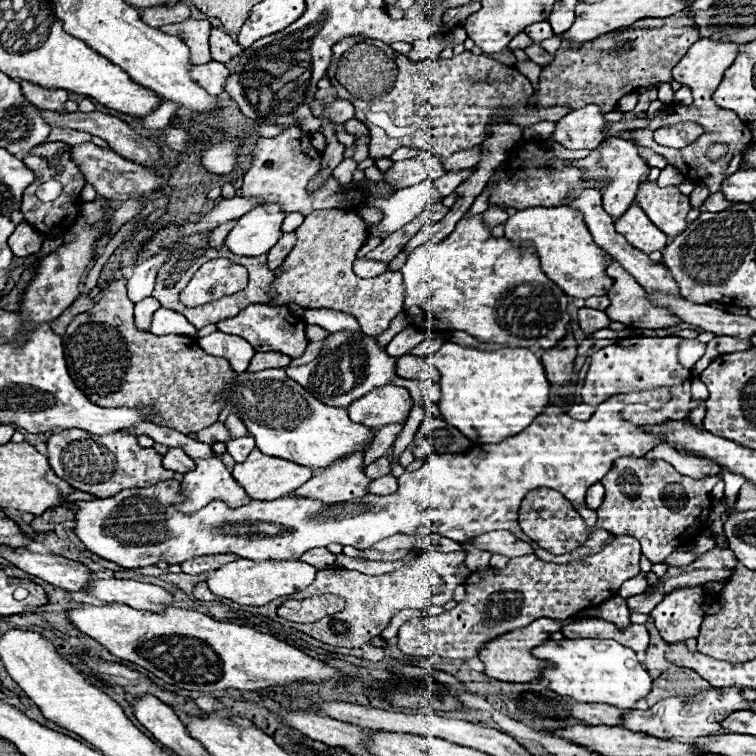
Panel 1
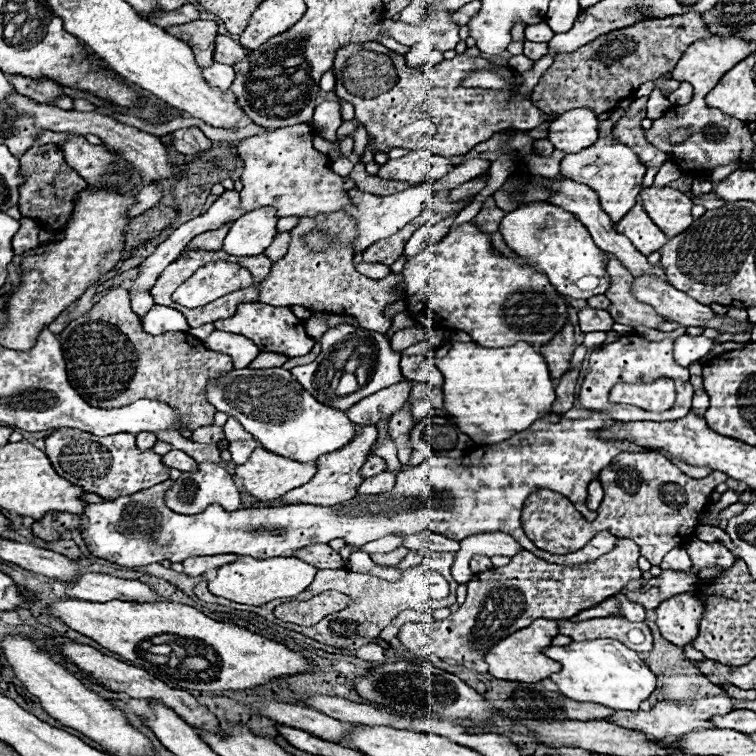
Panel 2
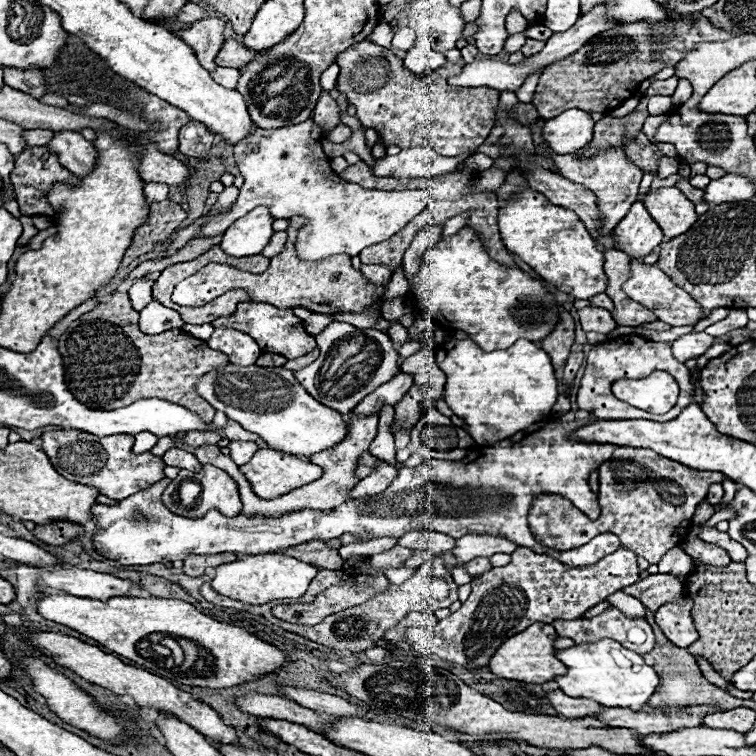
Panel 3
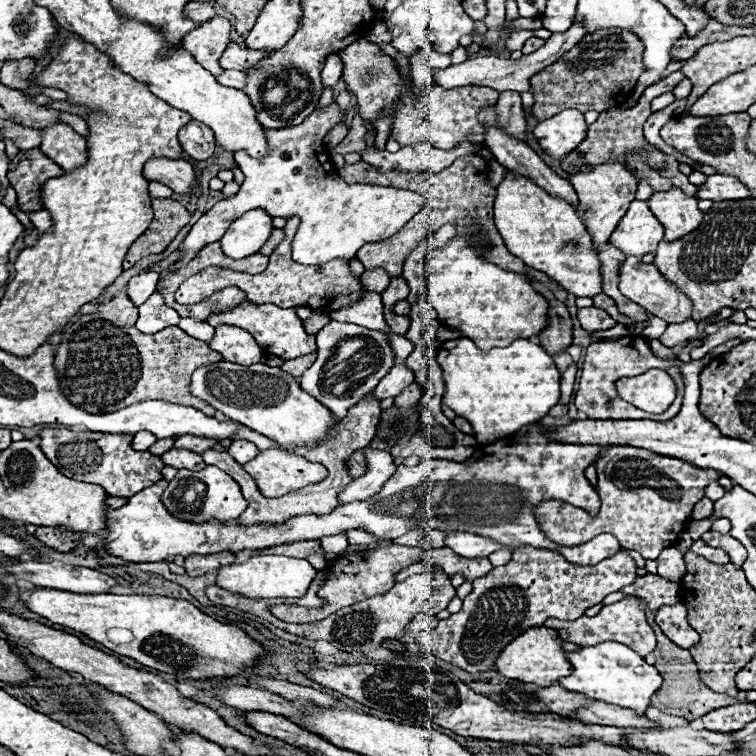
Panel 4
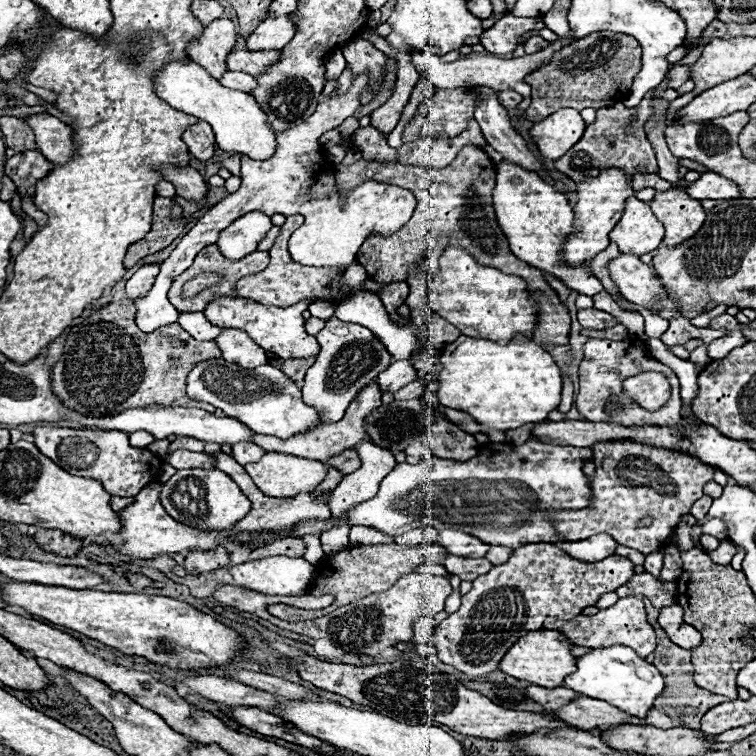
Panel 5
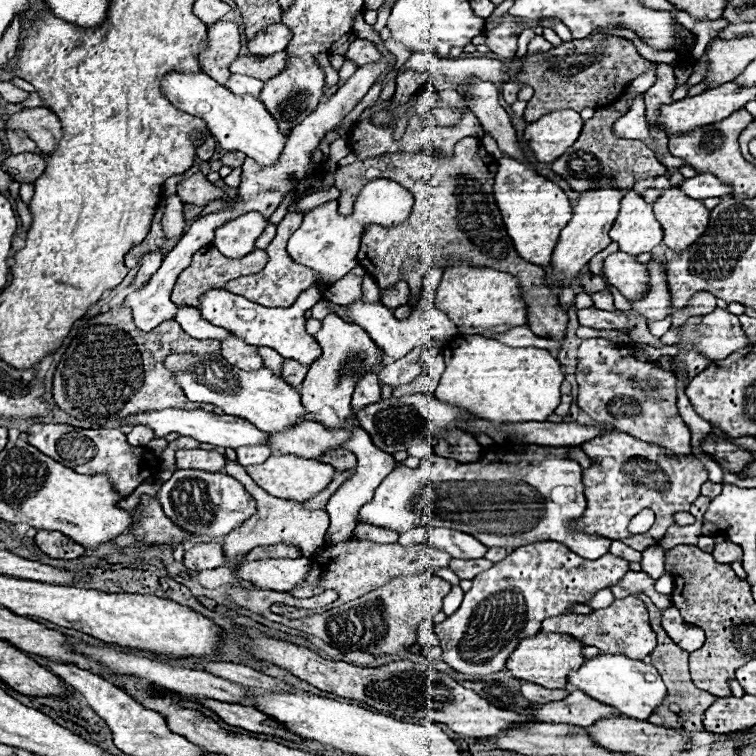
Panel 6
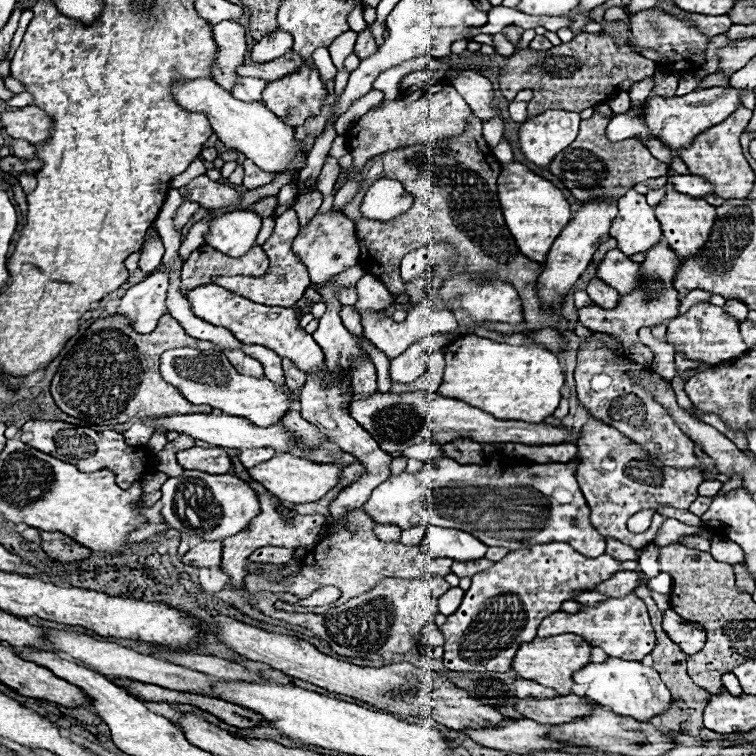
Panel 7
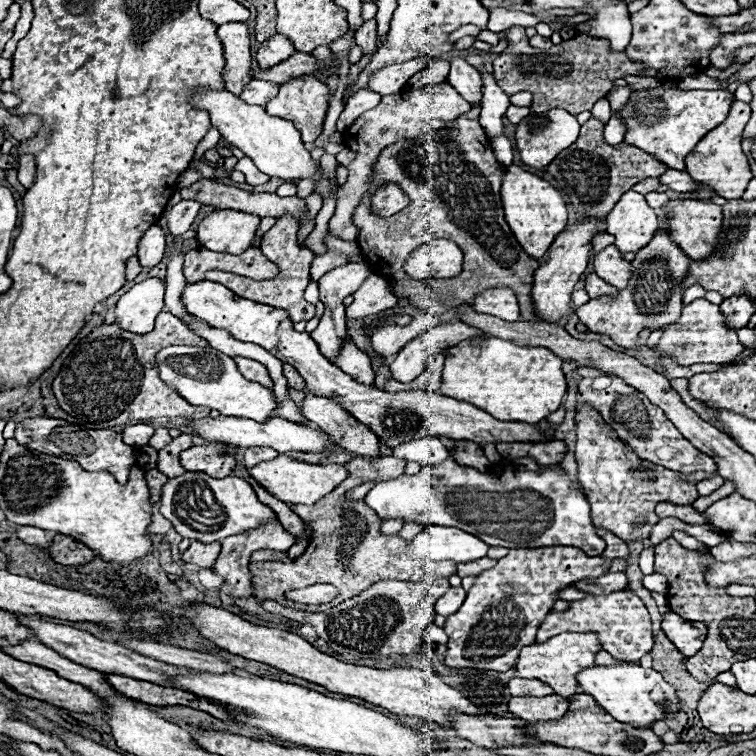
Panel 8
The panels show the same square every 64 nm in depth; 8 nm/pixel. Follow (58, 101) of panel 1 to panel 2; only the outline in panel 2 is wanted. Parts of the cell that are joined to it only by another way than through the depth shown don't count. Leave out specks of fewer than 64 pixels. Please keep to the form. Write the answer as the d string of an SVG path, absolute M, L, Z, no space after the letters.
M6 74L8 80L12 82L12 86L16 88L18 94L38 102L38 104L48 104L54 106L54 100L64 96L62 86L58 86L56 82L48 82L48 80L32 80L26 76L10 76Z

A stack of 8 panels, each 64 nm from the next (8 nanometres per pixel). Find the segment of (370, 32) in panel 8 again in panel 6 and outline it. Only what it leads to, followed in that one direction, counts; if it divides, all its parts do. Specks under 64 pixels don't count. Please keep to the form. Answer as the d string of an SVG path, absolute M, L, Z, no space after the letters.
M356 38L350 46L348 46L348 50L346 50L346 54L344 54L344 58L346 60L352 60L358 68L362 66L362 64L370 64L370 62L374 62L374 60L380 60L380 52L378 52L378 48L372 44L372 42L368 42L368 40L360 40L360 38Z

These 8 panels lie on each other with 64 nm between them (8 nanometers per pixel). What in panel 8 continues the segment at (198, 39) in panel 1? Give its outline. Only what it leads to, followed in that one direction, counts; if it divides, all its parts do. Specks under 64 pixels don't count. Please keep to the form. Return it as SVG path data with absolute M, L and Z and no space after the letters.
M230 22L218 26L218 38L224 48L224 70L222 78L226 82L228 92L242 92L246 82L250 80L250 40L248 26L244 22Z

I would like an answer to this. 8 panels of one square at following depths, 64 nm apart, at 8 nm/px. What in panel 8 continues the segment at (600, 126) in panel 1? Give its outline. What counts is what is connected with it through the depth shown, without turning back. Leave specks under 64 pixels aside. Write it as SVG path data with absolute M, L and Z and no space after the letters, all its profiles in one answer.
M552 108L542 114L526 116L516 128L516 144L518 144L518 152L522 156L522 162L532 168L548 166L558 156L558 152L562 152L564 148L574 144L574 140L578 138L578 130L580 130L580 124L578 124L576 116L562 108Z

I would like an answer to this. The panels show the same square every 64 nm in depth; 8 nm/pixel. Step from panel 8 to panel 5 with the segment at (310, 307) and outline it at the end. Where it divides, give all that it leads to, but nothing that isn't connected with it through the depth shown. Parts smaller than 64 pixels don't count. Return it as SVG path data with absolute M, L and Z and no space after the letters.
M288 216L286 224L280 228L280 236L276 238L274 246L270 248L270 264L266 266L264 272L258 274L248 274L242 276L236 282L236 292L242 298L254 300L258 304L264 306L280 306L280 308L288 308L300 300L310 300L310 302L330 302L330 304L340 304L348 292L344 288L342 282L342 272L340 268L314 268L314 266L302 266L298 262L294 262L288 254L288 240L292 236L292 232L300 226L300 216Z

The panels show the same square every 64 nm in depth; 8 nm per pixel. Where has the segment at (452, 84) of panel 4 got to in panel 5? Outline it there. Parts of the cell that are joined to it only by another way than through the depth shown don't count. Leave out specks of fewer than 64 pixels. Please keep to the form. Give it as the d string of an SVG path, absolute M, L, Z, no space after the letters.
M570 30L568 36L558 36L558 40L550 42L548 48L542 48L534 54L524 54L522 58L508 58L508 60L486 54L486 56L468 56L468 58L444 64L444 62L440 62L440 56L436 56L436 54L414 52L412 54L412 64L416 68L422 68L430 76L434 86L438 86L438 88L462 88L462 86L472 88L472 86L486 84L488 88L494 88L496 92L516 90L518 94L522 94L526 98L526 96L530 96L530 86L524 82L526 72L532 72L534 68L540 68L542 64L546 64L546 60L550 60L550 56L554 56L554 52L558 52L558 48L564 48L564 44L572 44L574 40L576 40L576 34L574 34L574 30Z

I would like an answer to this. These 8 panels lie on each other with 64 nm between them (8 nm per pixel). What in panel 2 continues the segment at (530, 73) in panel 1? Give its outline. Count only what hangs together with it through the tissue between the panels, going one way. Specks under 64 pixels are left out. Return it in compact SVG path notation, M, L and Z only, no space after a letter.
M524 54L512 56L508 62L508 65L519 73L531 70L534 67L534 64L535 62L524 56Z

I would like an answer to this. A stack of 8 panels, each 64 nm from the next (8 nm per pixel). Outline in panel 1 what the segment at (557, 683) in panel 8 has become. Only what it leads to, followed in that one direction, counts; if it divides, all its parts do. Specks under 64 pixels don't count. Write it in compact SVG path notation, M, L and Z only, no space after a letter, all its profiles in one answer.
M534 620L530 626L516 628L514 632L506 632L506 636L498 636L498 640L490 640L490 644L486 644L482 652L478 652L480 662L484 662L484 674L500 682L518 682L518 684L538 678L544 662L536 660L530 654L530 650L546 642L550 634L558 632L560 628L562 628L562 622L556 622L556 620Z

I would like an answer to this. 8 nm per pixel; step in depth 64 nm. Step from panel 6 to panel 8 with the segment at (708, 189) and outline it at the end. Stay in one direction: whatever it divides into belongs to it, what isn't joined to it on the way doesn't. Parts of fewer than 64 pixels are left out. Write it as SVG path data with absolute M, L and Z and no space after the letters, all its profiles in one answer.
M666 170L658 180L674 192L694 192L694 188L704 186L702 182L692 180L692 176L688 172L678 172L678 170Z

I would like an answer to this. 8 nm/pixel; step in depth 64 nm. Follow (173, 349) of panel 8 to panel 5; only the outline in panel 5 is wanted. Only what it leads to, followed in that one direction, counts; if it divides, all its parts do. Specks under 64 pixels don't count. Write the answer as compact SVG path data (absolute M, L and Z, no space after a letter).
M222 358L198 362L188 374L188 396L198 402L208 402L214 408L222 410L226 416L240 420L256 434L290 438L304 434L322 424L320 412L314 406L308 406L302 398L300 388L290 380L280 368L264 364L252 370L238 368L236 364L224 362Z

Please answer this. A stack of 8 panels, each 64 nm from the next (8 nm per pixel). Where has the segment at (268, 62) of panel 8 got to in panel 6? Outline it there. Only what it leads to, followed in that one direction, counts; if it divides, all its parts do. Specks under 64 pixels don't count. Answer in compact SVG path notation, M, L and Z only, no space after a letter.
M282 22L268 24L252 40L248 40L248 50L256 56L270 56L274 52L286 50L290 40L292 40L292 32L290 28L286 28L286 24Z

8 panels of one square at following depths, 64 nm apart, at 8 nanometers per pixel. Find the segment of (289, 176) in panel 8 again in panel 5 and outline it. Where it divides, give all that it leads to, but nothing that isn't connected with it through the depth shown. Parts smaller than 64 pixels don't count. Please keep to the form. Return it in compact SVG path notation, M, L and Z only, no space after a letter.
M190 58L174 60L154 72L154 92L172 108L208 122L216 134L216 144L224 152L246 154L252 160L266 160L276 150L274 130L266 124L266 114L262 112L258 102L246 92L224 88L216 78L212 78Z

